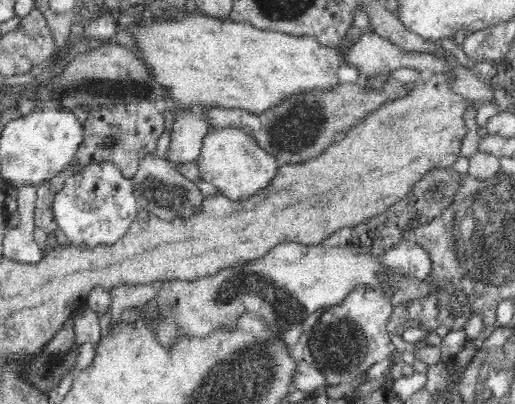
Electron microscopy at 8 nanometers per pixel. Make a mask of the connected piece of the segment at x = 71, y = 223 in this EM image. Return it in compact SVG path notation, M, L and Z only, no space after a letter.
M92 163L66 179L56 194L52 212L58 228L75 245L115 243L130 228L139 210L131 179L124 178L112 163Z

